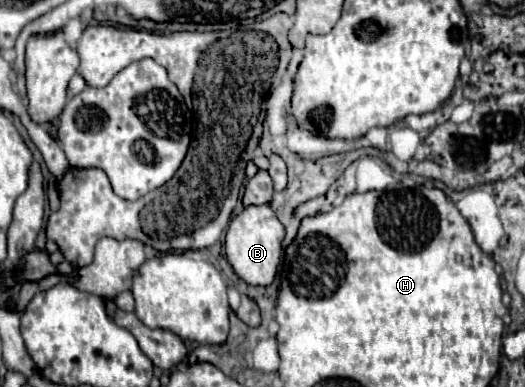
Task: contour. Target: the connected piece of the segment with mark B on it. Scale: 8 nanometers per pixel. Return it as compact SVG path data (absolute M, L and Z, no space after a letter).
M250 205L238 217L234 217L226 233L226 257L236 275L248 285L270 285L280 261L284 233L286 231L270 205Z

